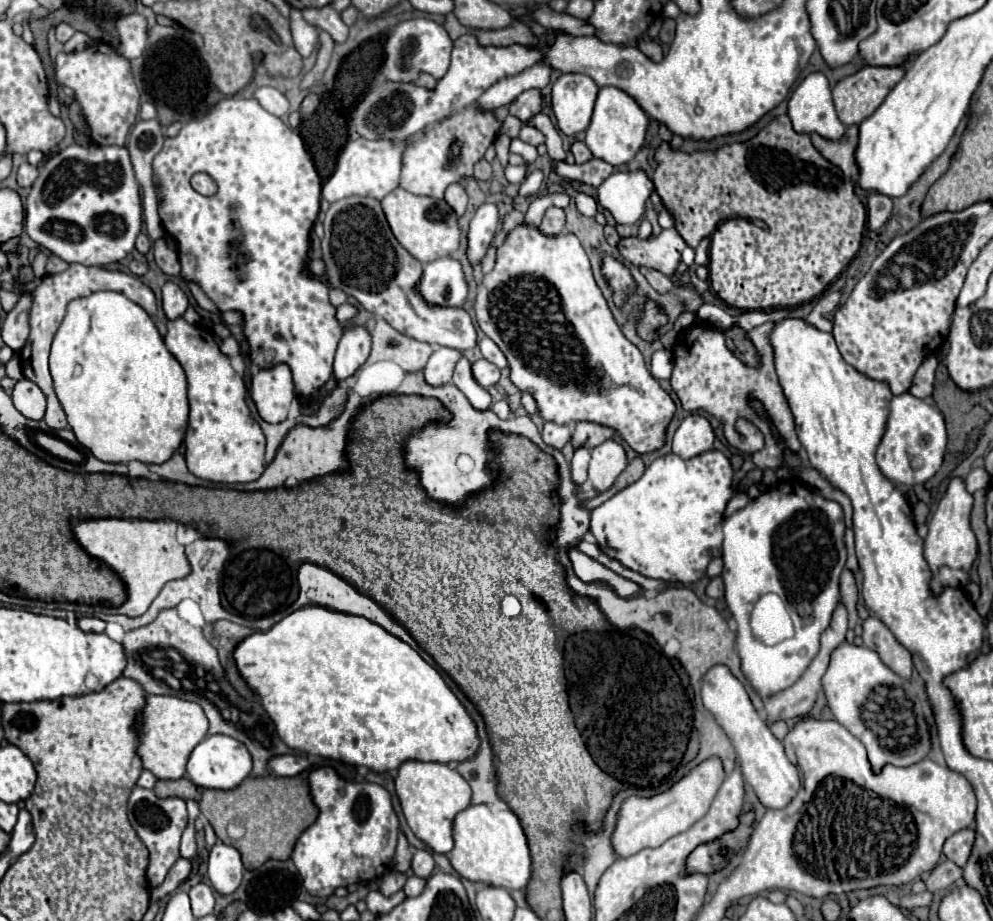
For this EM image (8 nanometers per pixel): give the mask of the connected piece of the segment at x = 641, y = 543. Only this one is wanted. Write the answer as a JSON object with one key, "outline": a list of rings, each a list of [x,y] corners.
{"outline":[[[709,450],[683,460],[677,454],[657,458],[645,474],[591,514],[591,532],[601,550],[627,568],[663,582],[697,582],[707,564],[721,556],[723,512],[733,496],[733,466],[719,452]]]}

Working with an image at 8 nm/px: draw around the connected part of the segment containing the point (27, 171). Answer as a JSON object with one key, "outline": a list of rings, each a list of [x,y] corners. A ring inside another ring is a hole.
{"outline":[[[23,162],[19,166],[19,170],[17,170],[17,184],[21,188],[29,188],[35,182],[35,178],[37,178],[37,168],[31,166],[31,164],[27,164],[27,162]]]}

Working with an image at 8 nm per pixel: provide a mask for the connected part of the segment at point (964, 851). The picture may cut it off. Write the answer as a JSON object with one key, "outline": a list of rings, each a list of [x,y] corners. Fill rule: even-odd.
{"outline":[[[959,830],[953,836],[949,836],[943,844],[943,854],[953,860],[957,866],[965,866],[967,858],[971,854],[971,842],[975,840],[975,832],[973,830]]]}

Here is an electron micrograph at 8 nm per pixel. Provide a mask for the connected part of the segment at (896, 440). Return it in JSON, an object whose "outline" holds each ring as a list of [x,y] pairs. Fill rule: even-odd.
{"outline":[[[913,394],[893,396],[891,412],[885,428],[885,436],[877,448],[877,466],[893,482],[905,486],[917,486],[927,482],[941,466],[947,446],[945,420],[937,408],[929,406]]]}

